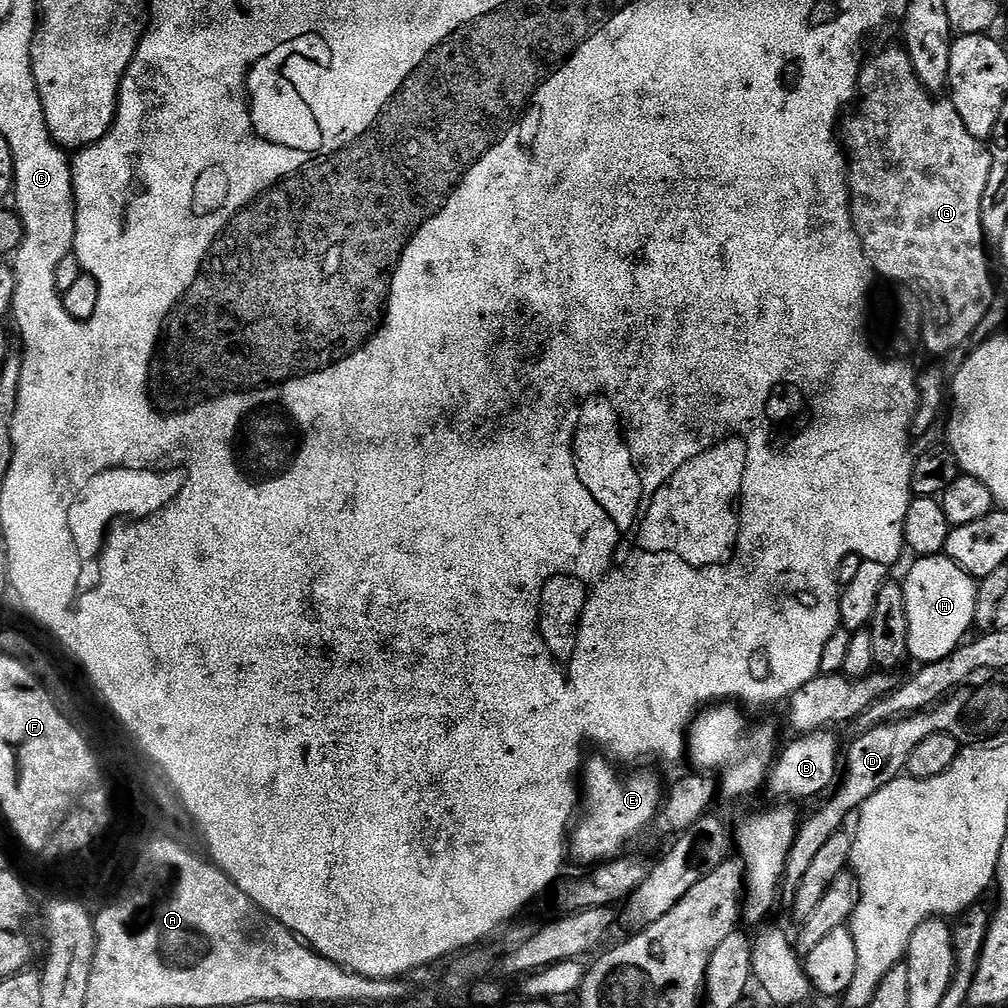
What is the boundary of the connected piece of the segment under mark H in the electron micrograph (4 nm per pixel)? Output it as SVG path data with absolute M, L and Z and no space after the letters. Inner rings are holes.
M941 554L921 556L902 580L906 594L906 618L910 618L909 657L921 665L937 664L961 647L964 635L973 631L977 581L967 576L953 560Z

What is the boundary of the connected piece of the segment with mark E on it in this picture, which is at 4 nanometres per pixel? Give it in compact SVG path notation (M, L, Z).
M599 759L583 765L582 811L570 832L571 859L589 866L617 859L631 840L657 823L662 807L662 788L660 792L659 782L650 773L636 770L633 776L619 776L607 759Z

